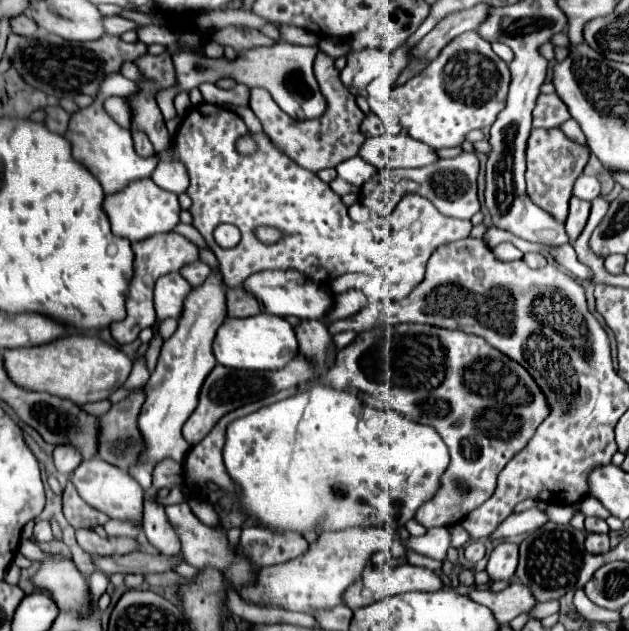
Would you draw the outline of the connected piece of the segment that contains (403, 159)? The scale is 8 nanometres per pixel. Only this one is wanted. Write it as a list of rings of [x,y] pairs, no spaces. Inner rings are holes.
[[[384,134],[376,138],[366,138],[358,156],[364,158],[364,162],[368,164],[378,166],[378,170],[420,168],[438,160],[434,148],[414,138],[408,138],[406,134],[400,136]]]

